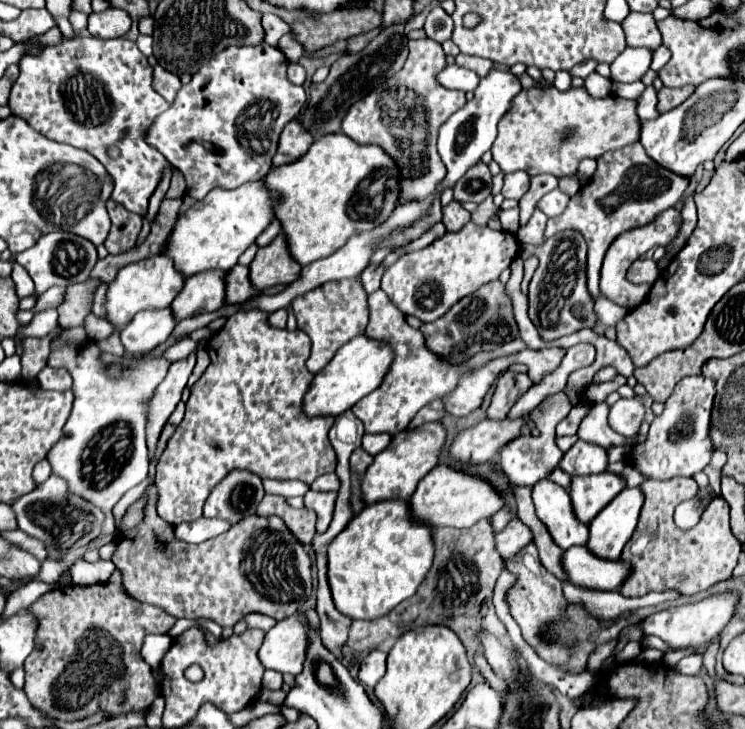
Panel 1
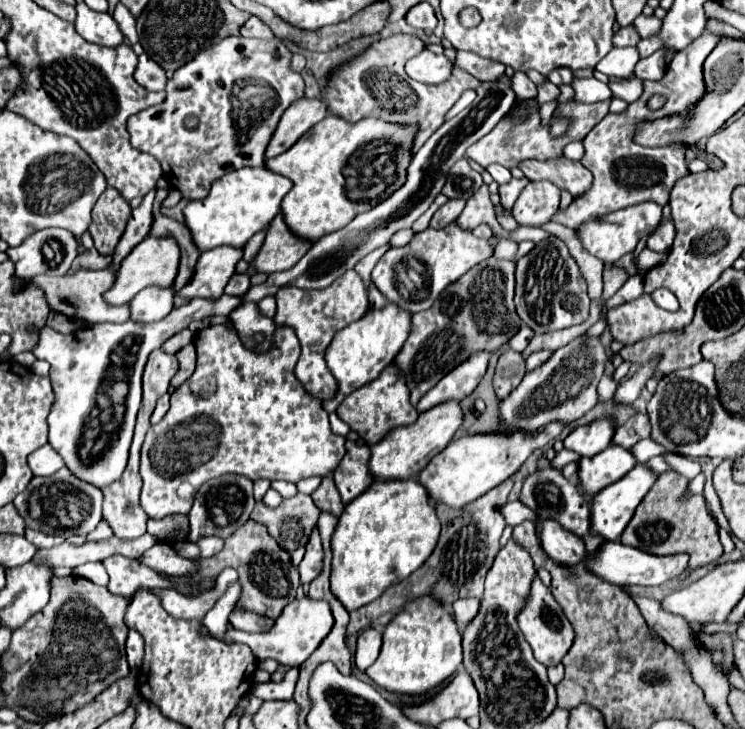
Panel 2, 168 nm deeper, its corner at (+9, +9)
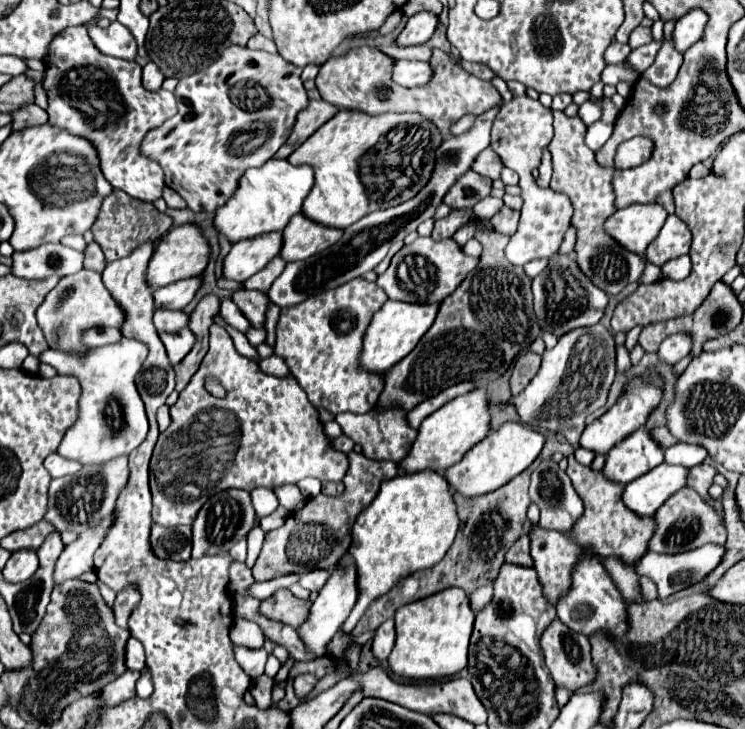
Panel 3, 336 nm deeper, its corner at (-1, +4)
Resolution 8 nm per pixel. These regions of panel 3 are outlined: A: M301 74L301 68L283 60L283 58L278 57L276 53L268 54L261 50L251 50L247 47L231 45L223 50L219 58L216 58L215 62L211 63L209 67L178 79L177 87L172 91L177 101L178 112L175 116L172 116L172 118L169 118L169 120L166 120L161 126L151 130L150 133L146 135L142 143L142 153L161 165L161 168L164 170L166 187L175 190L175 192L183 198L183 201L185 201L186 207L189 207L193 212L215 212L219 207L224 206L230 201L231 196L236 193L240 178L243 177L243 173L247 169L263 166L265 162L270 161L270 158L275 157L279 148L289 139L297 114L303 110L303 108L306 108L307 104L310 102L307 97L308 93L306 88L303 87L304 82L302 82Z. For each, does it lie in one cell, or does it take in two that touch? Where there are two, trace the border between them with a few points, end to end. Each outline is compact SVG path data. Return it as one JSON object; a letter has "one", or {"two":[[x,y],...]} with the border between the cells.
{"A":"one"}

